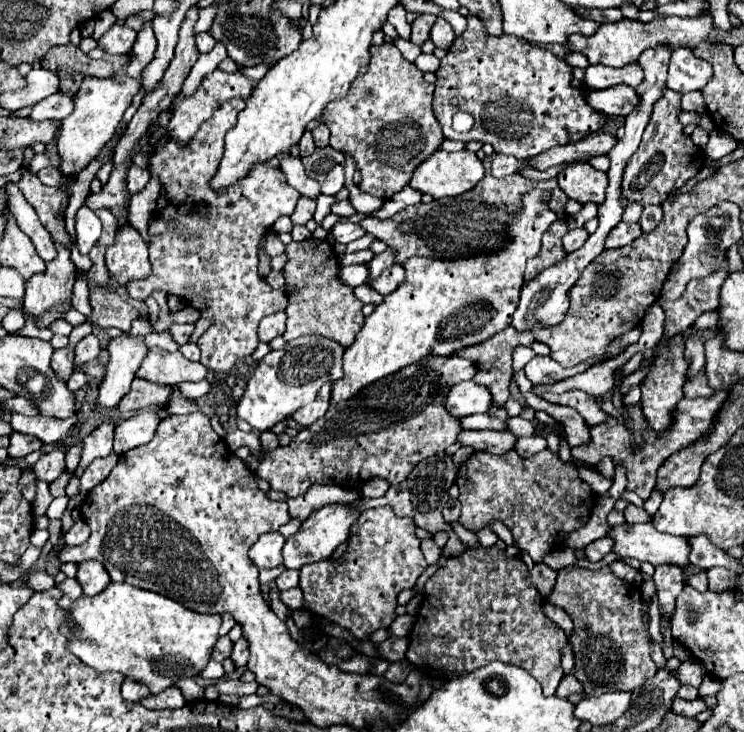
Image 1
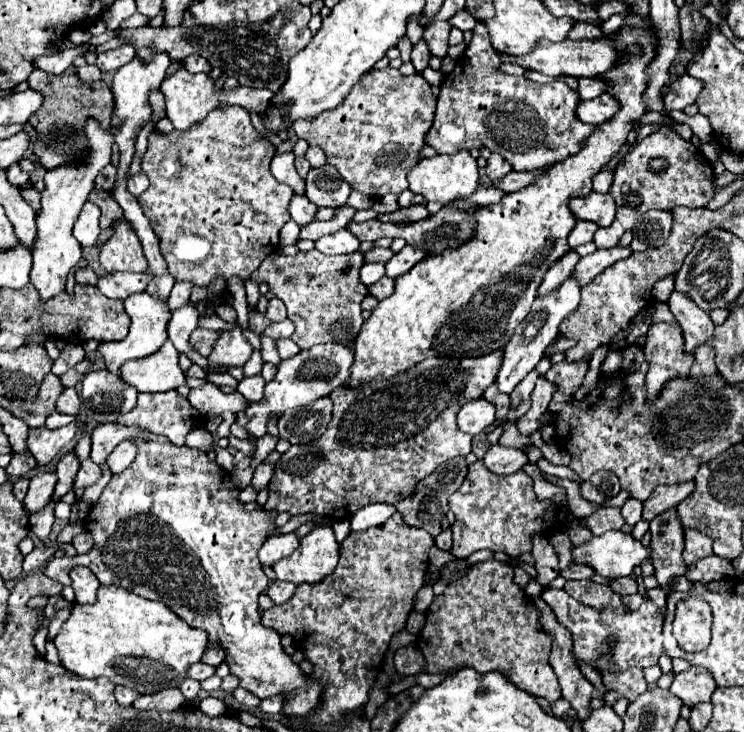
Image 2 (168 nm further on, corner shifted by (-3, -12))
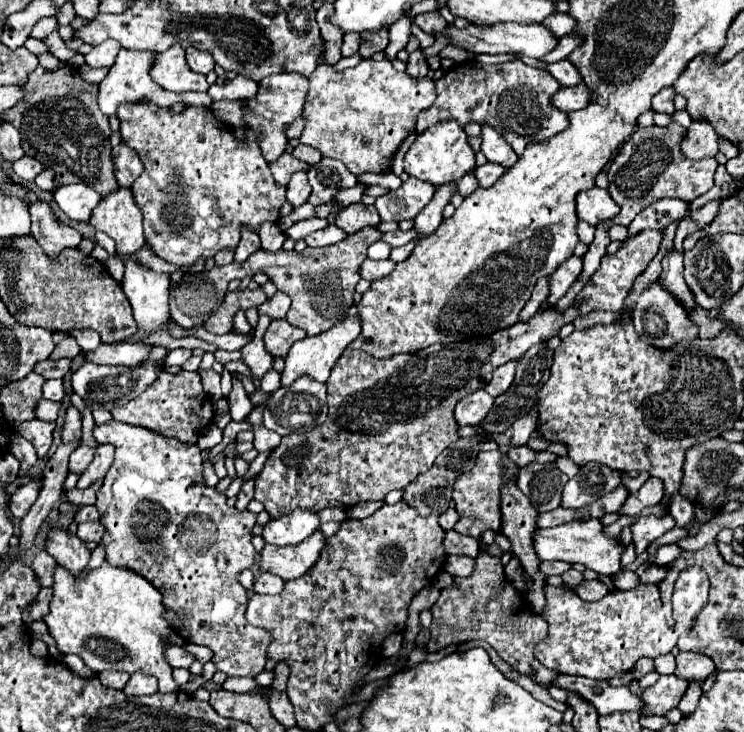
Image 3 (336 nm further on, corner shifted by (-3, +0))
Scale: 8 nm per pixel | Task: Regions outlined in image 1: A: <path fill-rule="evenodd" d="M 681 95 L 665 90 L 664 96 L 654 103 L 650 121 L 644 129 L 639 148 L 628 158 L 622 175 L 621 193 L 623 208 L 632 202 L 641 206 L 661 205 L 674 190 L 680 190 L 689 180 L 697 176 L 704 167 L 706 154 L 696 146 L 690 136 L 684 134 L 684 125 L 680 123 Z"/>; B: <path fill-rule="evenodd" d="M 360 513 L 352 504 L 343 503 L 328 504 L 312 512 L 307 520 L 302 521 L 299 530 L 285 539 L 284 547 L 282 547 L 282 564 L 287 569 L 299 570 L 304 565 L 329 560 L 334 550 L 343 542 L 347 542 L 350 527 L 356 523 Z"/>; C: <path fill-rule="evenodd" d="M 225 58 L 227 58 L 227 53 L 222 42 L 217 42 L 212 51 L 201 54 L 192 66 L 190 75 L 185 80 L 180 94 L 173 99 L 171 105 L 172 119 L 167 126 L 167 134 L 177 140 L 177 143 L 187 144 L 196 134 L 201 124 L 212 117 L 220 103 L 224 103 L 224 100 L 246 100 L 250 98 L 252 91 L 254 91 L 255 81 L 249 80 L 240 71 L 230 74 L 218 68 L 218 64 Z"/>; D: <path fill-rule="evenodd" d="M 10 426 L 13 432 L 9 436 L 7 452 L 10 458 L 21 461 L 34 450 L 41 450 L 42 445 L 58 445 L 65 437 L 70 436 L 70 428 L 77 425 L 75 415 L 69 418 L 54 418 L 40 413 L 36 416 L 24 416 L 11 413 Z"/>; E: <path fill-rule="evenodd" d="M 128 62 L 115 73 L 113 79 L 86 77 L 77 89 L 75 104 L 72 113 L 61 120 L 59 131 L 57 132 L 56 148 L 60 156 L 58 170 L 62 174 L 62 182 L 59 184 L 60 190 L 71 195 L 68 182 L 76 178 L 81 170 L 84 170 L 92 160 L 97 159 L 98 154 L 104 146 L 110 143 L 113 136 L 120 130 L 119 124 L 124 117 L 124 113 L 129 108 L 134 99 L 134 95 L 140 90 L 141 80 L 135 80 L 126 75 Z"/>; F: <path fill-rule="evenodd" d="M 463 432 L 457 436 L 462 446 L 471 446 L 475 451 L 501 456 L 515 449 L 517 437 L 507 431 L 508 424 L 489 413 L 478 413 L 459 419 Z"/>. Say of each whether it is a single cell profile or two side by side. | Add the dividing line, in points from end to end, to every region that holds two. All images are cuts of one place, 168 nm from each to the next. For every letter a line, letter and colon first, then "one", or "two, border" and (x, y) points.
A: one
B: one
C: two, border (217, 68), (206, 73), (190, 94), (178, 97)
D: two, border (13, 431), (17, 430), (34, 435), (42, 444)
E: one
F: two, border (463, 429), (485, 429), (506, 431)

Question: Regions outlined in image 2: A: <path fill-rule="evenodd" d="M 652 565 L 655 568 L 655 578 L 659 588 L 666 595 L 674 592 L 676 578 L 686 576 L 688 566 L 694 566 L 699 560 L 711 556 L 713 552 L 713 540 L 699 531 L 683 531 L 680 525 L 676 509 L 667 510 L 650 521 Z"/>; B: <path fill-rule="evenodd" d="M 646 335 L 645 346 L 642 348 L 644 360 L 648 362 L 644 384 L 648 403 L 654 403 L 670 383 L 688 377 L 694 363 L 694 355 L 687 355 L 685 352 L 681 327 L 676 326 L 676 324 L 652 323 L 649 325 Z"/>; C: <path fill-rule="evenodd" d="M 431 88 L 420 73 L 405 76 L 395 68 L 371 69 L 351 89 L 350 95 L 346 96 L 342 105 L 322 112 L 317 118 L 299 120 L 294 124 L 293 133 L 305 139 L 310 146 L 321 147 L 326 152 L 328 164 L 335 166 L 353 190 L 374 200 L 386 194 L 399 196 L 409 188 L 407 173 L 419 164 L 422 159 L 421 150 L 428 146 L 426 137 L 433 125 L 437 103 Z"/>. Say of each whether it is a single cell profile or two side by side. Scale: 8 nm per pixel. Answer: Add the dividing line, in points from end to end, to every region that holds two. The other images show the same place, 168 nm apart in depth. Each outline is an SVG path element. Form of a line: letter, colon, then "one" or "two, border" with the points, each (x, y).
A: two, border (684, 531), (682, 557), (688, 565)
B: one
C: one

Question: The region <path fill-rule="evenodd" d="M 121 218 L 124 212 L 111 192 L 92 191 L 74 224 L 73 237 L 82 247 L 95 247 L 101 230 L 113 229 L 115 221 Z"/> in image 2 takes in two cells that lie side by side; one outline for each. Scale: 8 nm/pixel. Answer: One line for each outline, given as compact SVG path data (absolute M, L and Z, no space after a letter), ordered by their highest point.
M92 191L92 194L90 194L88 197L88 201L98 204L99 208L101 209L101 230L109 230L109 228L113 229L115 221L117 219L124 218L124 212L121 207L119 207L119 204L117 204L114 197L112 197L111 192Z
M87 201L73 227L73 237L83 247L96 246L99 240L101 209L98 204Z

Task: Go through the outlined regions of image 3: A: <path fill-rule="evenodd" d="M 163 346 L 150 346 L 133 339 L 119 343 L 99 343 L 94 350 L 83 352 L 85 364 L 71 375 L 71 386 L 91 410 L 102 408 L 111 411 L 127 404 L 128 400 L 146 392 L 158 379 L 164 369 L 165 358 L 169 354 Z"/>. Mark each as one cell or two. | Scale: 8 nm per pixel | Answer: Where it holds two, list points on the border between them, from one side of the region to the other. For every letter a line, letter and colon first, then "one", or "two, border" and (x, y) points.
A: two, border (151, 346), (145, 359), (133, 366), (86, 362)

